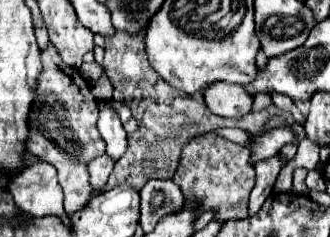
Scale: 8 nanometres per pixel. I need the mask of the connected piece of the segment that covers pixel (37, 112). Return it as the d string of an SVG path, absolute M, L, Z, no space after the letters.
M53 44L41 52L43 72L39 76L39 94L35 106L29 114L29 142L27 150L43 162L49 162L57 168L57 178L65 194L65 214L77 214L91 200L91 184L87 162L105 154L105 142L97 130L99 106L87 80L79 74L77 68L67 66Z

